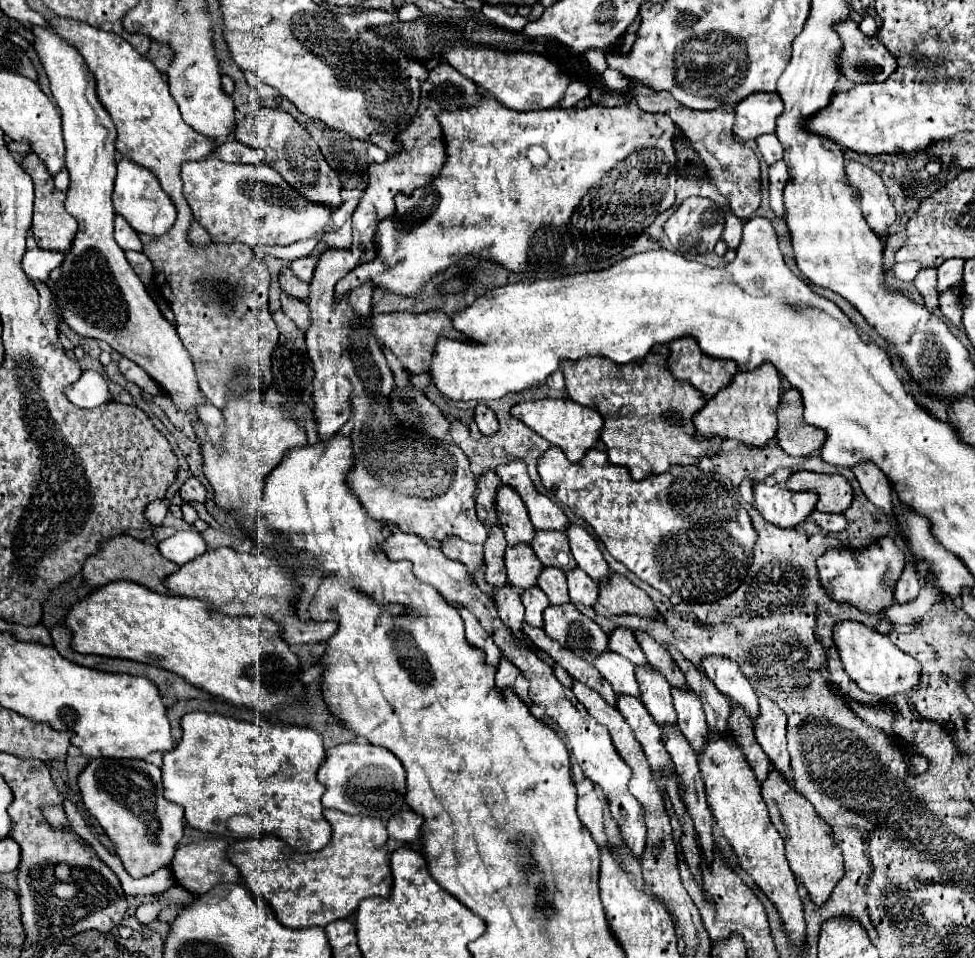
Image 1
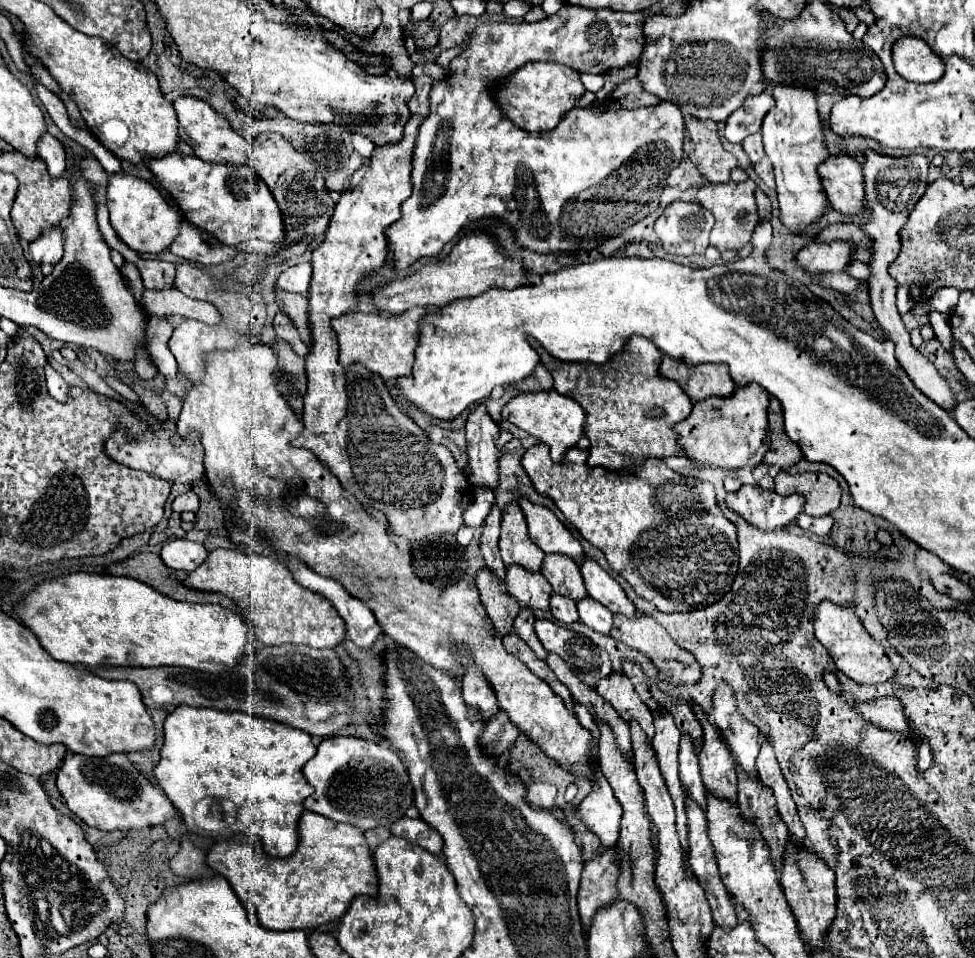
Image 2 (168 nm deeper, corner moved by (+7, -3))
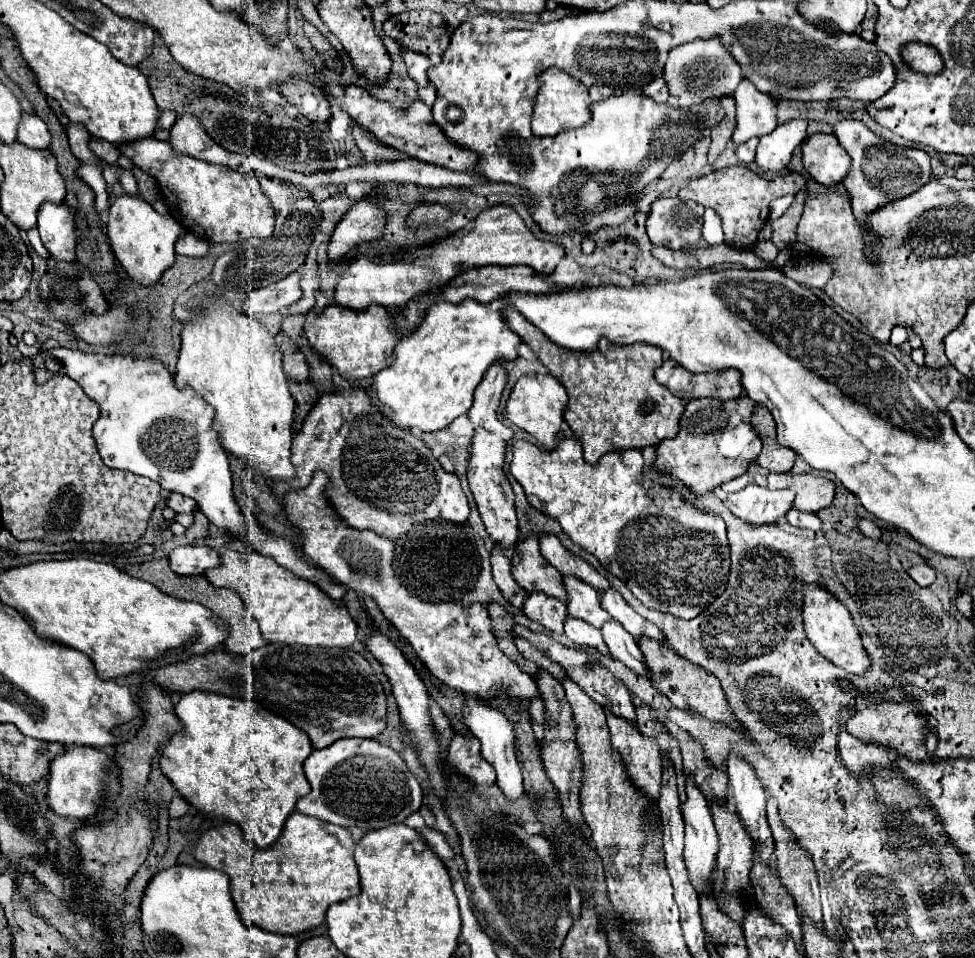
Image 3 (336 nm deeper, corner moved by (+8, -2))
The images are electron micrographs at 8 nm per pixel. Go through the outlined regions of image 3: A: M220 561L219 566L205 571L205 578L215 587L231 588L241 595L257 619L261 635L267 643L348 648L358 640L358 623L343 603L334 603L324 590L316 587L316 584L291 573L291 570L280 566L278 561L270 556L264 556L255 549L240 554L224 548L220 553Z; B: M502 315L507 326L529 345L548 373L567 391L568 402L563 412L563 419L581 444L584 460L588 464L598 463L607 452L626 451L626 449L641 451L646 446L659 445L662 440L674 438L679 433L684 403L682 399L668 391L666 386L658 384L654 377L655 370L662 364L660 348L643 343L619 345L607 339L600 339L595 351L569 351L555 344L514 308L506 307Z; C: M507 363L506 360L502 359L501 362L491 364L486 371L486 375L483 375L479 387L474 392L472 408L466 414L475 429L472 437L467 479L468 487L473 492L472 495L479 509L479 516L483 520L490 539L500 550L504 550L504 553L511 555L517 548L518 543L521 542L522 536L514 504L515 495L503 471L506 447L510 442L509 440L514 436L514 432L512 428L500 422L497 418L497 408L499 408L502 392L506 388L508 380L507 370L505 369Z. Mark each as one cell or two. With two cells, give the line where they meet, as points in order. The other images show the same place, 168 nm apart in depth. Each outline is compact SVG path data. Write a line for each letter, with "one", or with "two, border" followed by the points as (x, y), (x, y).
A: one
B: one
C: one

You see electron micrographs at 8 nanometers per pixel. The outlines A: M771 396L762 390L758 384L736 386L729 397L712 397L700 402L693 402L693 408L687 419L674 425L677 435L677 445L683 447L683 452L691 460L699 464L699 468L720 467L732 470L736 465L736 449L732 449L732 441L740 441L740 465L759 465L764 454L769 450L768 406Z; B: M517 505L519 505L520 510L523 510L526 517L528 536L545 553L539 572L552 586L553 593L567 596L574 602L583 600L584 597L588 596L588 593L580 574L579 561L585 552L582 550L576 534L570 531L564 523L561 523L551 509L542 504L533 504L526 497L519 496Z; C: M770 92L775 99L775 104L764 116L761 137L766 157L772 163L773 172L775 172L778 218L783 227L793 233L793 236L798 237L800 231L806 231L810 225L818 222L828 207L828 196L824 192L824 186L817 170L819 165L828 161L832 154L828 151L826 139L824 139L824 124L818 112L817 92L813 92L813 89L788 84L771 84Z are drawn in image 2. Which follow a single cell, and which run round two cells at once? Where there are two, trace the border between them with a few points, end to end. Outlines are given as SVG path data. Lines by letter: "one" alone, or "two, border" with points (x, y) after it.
A: one
B: two, border (545, 554), (547, 552), (564, 553), (578, 561)
C: one

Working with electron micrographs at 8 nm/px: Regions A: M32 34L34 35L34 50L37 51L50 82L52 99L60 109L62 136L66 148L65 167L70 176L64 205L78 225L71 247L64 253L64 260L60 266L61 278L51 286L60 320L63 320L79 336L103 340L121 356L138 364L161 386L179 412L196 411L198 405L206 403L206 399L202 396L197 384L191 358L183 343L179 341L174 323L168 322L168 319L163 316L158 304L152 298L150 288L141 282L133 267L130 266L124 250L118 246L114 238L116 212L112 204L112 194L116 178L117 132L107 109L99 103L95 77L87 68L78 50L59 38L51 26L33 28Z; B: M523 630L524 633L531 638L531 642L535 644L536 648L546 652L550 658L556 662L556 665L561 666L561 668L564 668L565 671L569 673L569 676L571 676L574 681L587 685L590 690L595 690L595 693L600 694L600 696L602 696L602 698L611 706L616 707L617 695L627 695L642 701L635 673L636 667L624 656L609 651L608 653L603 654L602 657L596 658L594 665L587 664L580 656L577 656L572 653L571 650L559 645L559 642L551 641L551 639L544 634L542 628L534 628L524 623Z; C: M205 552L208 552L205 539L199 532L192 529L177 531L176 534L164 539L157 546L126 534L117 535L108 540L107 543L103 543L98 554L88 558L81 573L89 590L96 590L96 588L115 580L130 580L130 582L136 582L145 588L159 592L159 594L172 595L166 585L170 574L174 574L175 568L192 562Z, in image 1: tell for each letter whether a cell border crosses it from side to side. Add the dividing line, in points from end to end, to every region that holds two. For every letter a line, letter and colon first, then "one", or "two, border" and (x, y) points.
A: one
B: two, border (594, 665), (599, 675), (616, 695)
C: two, border (158, 545), (157, 549), (175, 567)

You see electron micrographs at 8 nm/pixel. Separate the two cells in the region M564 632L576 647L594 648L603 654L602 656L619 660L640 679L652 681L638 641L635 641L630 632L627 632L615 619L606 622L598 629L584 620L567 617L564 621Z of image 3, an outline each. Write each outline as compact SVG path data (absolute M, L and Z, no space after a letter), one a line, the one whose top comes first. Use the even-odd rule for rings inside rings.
M567 617L564 621L564 632L576 647L594 648L603 654L602 656L612 657L600 629L587 624L584 620Z
M615 619L606 622L600 631L612 658L630 668L630 671L635 672L640 679L652 681L645 656L642 656L638 641L635 641L630 632L627 632Z

